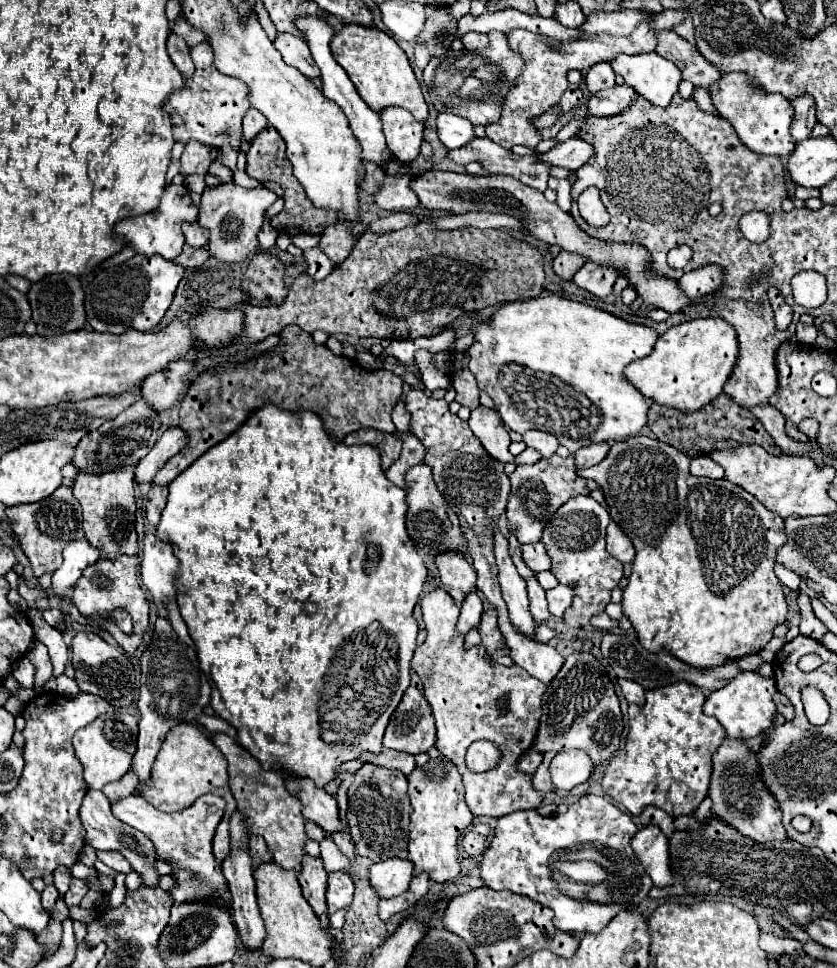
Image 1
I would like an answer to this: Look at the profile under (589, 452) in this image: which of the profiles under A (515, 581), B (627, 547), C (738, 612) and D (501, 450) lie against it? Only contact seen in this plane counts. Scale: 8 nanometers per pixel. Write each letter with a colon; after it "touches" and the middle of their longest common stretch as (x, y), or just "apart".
A: apart
B: apart
C: touches (599, 460)
D: apart

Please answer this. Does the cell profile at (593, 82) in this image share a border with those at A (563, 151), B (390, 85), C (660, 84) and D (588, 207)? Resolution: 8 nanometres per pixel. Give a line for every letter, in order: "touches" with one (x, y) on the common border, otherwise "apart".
A: apart
B: apart
C: touches (612, 68)
D: apart

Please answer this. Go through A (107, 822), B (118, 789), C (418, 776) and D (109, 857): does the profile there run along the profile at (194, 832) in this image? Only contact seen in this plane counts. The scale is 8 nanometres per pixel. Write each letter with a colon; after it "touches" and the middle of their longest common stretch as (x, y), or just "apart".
A: touches (134, 828)
B: touches (122, 798)
C: apart
D: apart

